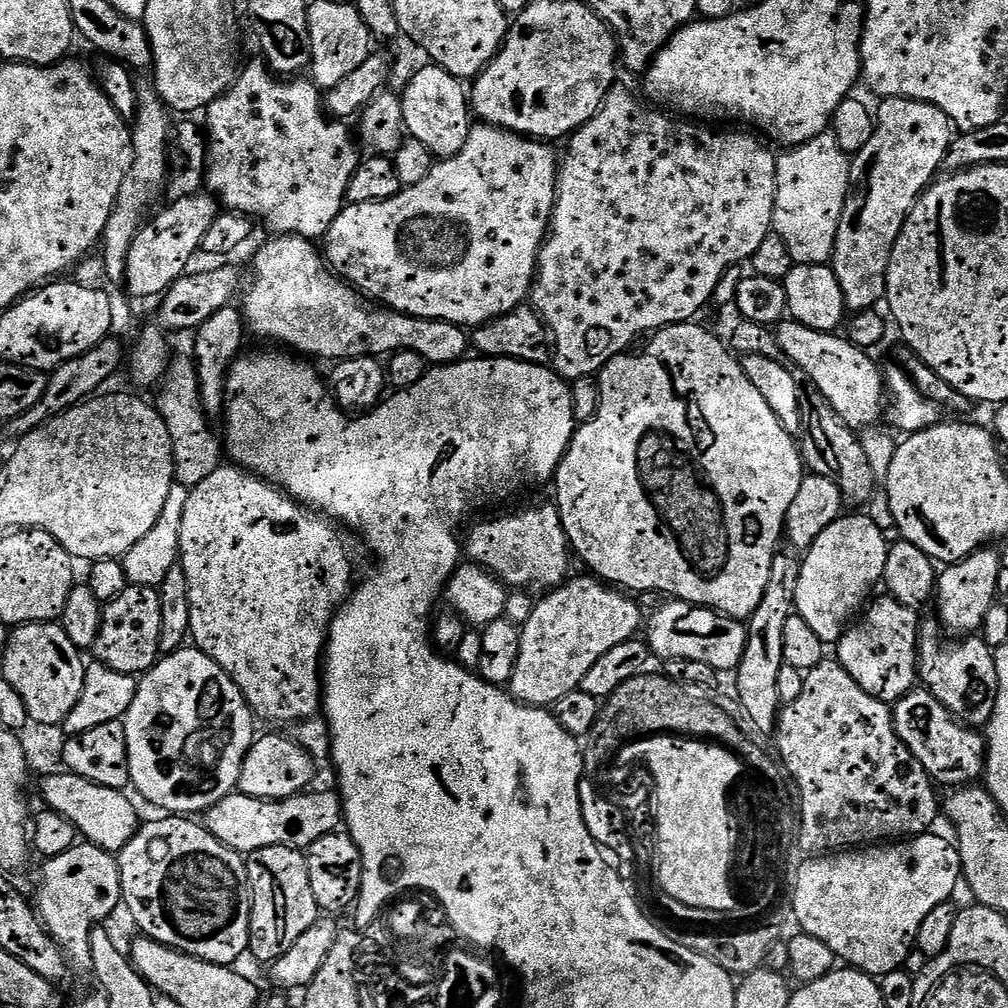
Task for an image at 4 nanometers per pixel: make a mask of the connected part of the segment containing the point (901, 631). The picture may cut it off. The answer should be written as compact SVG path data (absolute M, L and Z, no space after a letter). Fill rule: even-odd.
M880 594L874 600L863 609L864 617L856 625L853 623L843 629L843 636L834 644L834 656L846 674L850 674L850 678L866 690L866 694L892 706L907 692L913 691L917 683L918 639L922 620L916 617L919 616L917 609L902 606L902 602L893 596Z

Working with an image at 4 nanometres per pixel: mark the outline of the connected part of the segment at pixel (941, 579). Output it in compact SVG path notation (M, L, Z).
M995 547L979 548L974 554L947 565L939 573L934 593L934 605L940 611L938 620L945 629L956 634L976 634L983 629L984 619L997 603L997 578L1000 573L1000 553Z

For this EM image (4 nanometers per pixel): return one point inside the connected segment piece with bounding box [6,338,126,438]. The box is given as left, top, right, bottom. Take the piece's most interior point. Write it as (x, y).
(77, 380)

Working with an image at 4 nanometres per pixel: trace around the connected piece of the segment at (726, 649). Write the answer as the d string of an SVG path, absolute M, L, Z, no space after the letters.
M669 599L652 617L647 617L646 643L653 657L660 656L661 661L682 658L690 662L709 664L717 673L731 673L740 664L740 658L746 648L748 629L743 623L712 608L699 608L696 604L687 604L685 600Z

